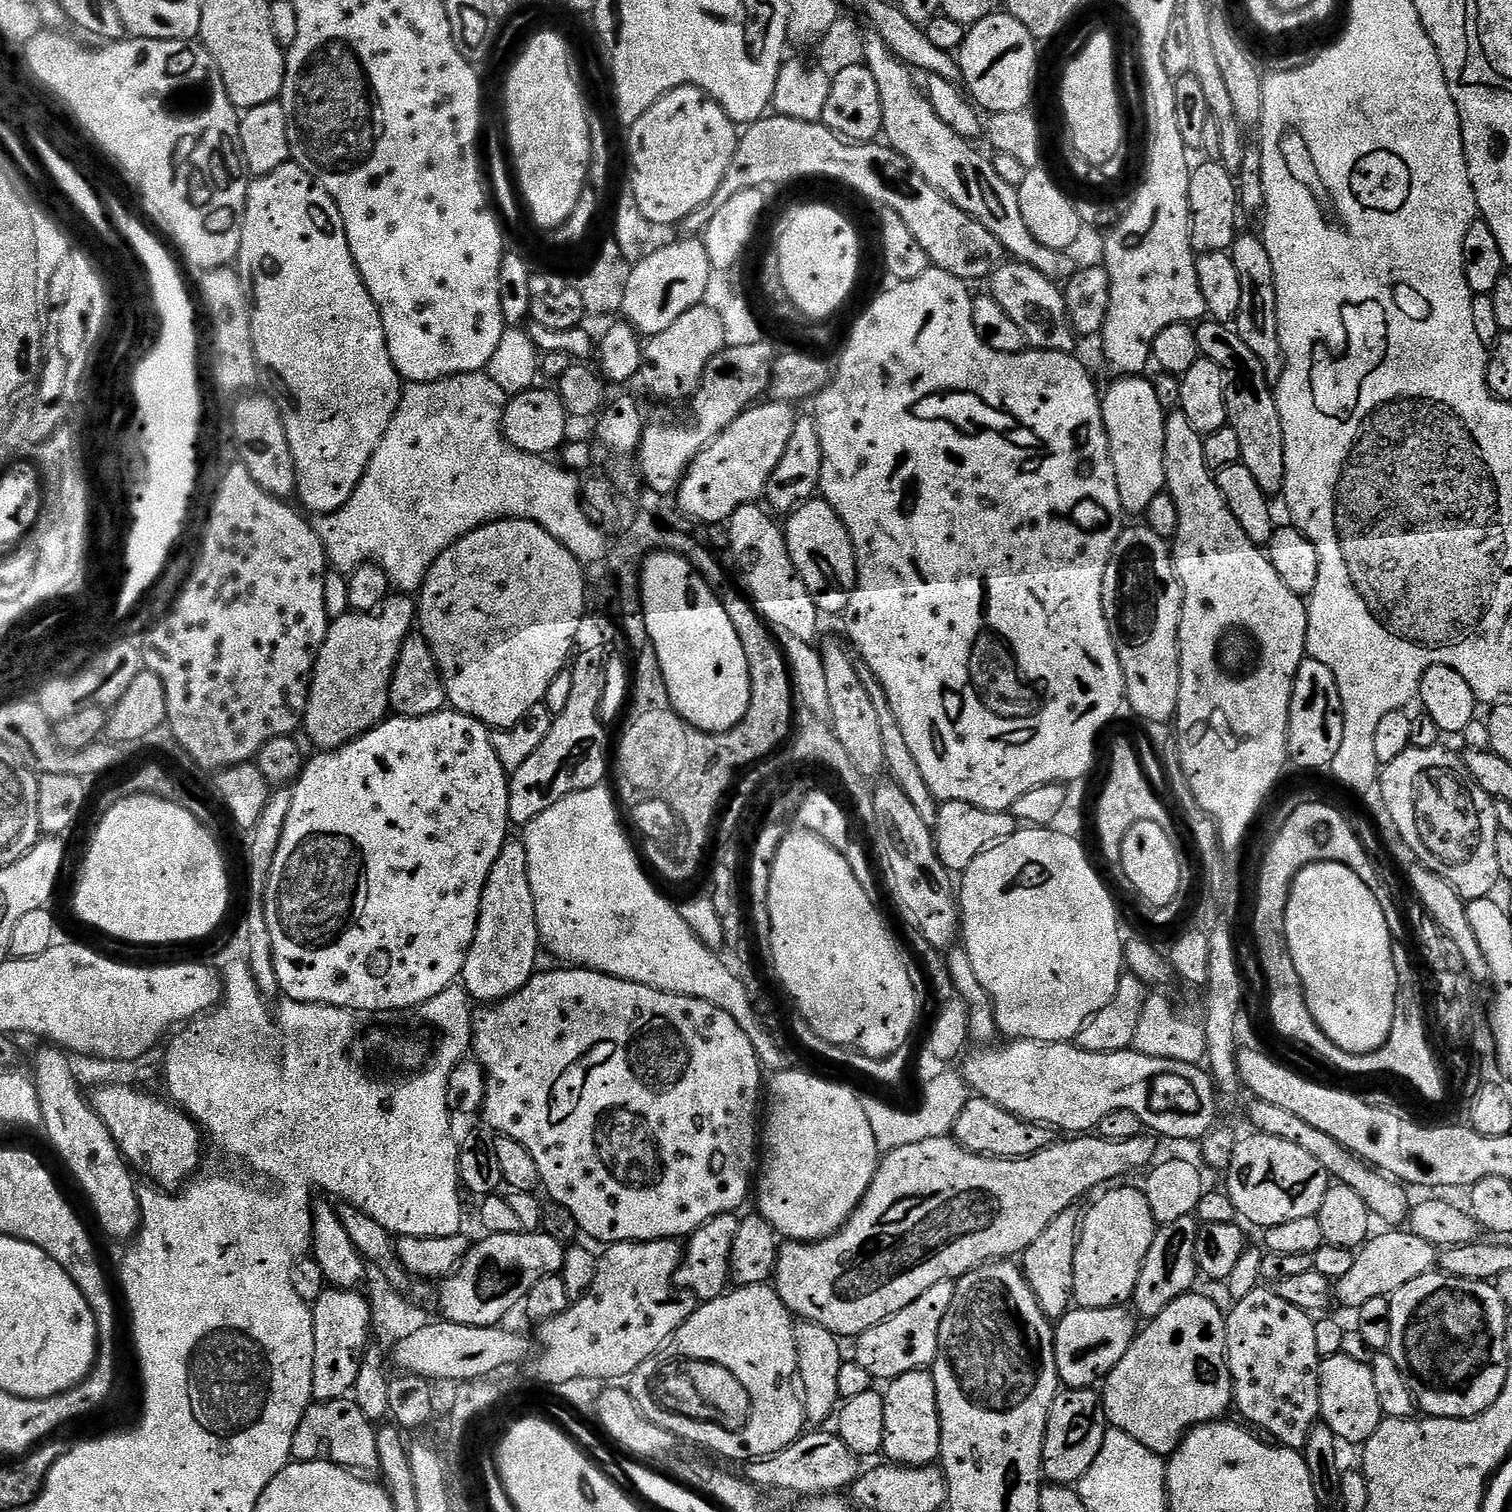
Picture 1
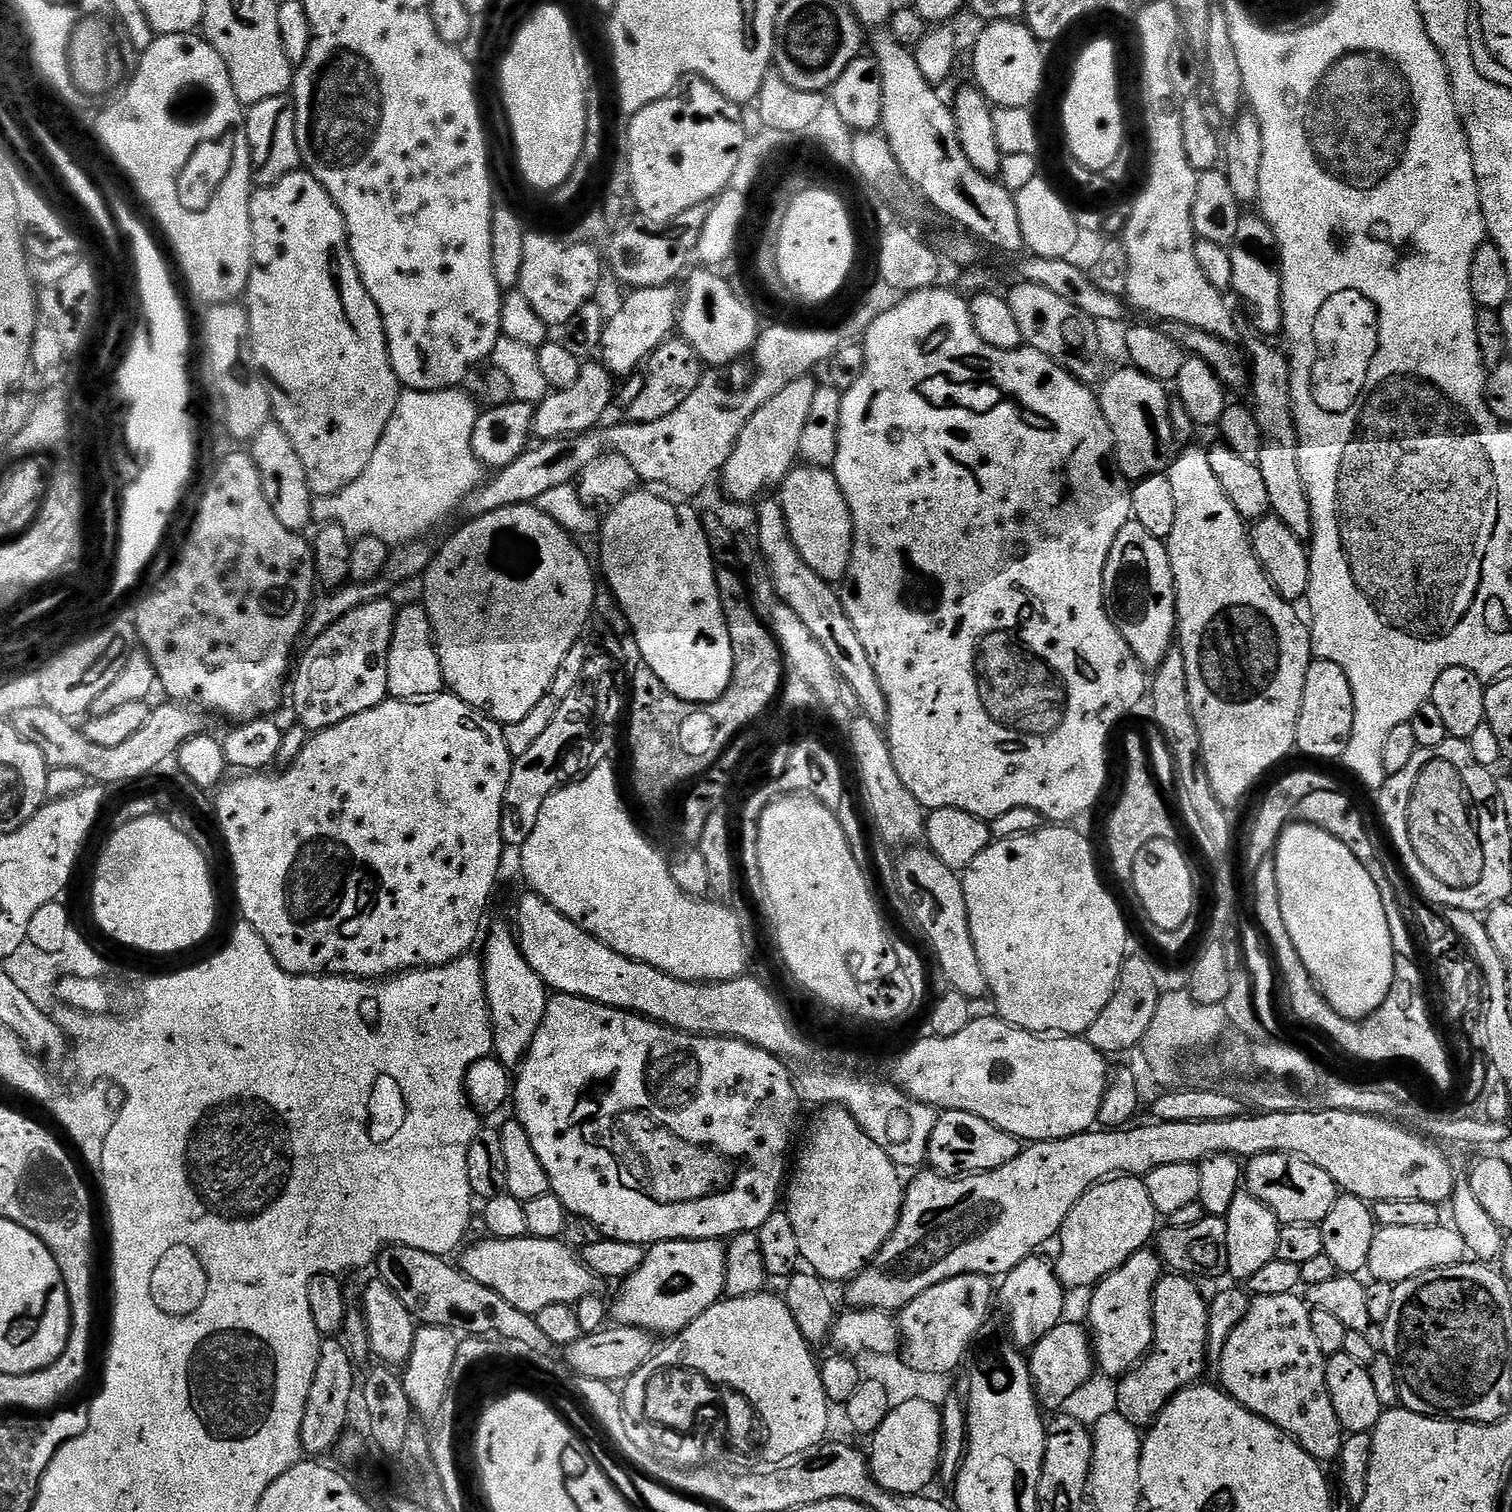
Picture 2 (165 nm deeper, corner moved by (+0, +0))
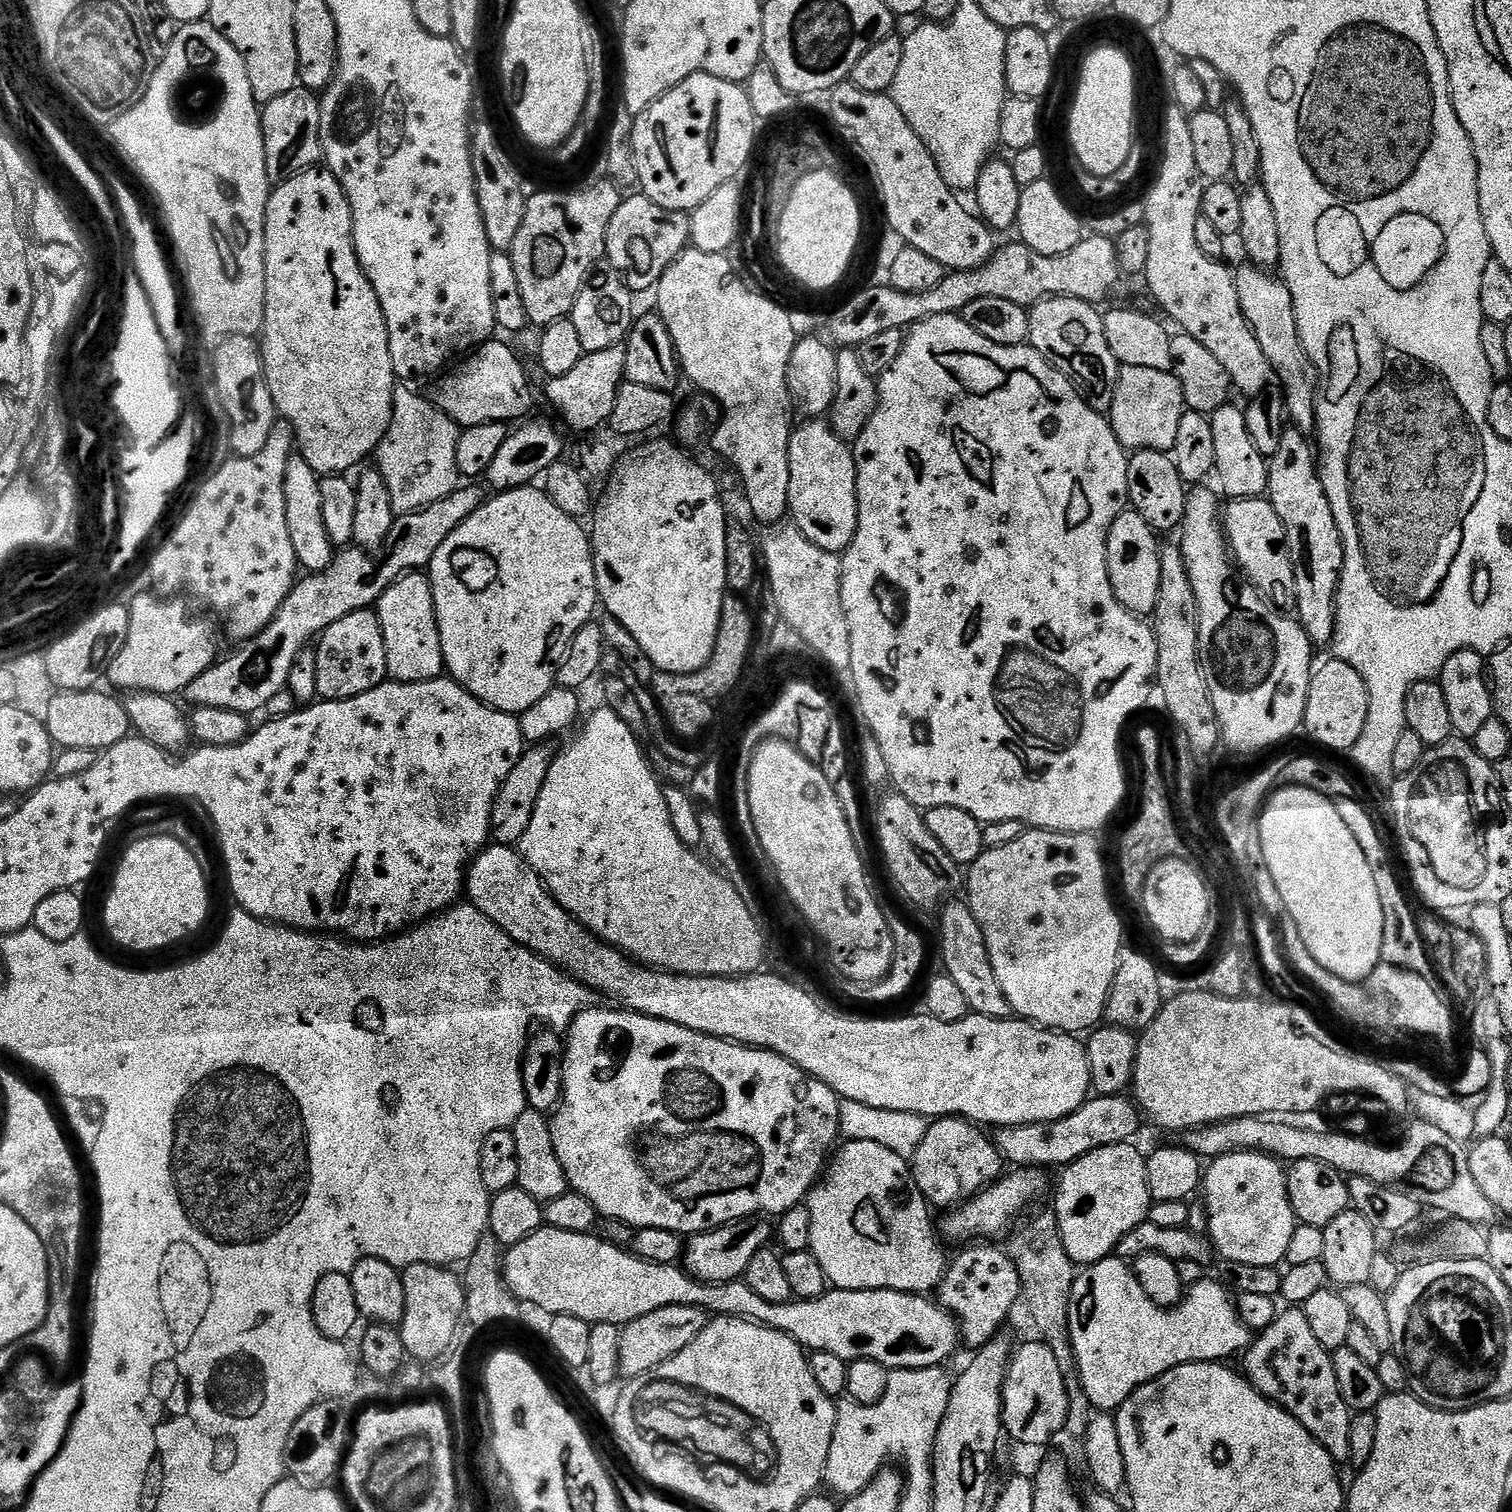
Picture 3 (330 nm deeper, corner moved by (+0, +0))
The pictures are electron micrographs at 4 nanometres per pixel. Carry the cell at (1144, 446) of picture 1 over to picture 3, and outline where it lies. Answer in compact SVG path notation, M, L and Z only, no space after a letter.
M1142 366L1121 367L1110 392L1111 400L1110 423L1125 450L1171 453L1184 403L1180 384L1171 372L1146 370Z

